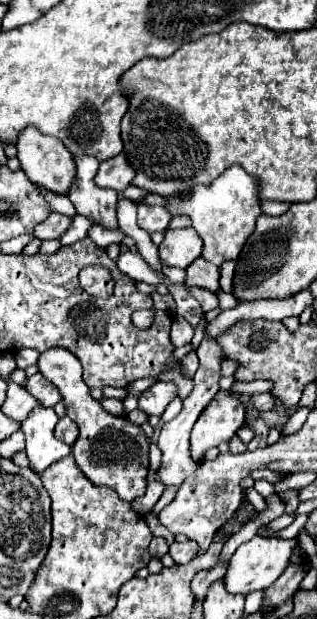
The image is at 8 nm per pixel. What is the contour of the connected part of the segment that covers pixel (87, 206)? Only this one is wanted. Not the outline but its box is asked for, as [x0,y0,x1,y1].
[68,155,118,229]

